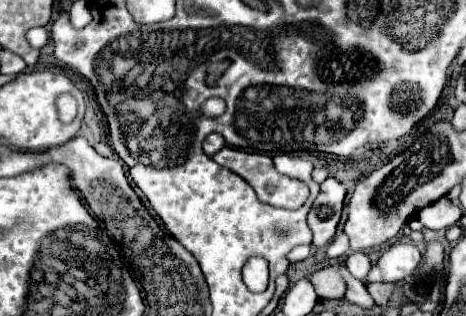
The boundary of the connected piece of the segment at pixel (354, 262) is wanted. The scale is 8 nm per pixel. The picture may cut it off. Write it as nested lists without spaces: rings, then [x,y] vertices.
[[[352,253],[346,259],[346,267],[356,279],[366,279],[368,271],[372,269],[372,261],[366,253]]]

